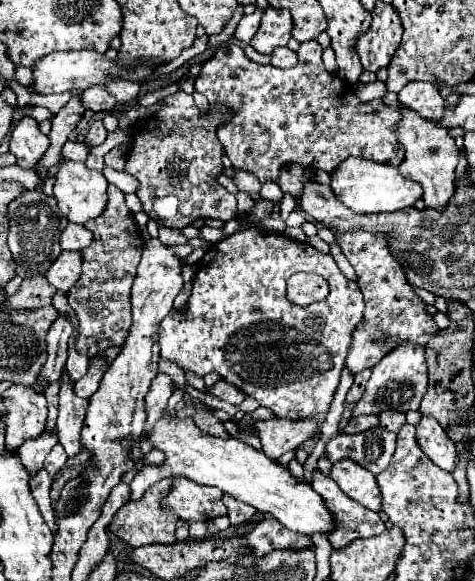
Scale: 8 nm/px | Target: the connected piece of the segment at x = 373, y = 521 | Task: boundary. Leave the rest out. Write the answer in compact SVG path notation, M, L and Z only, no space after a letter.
M320 470L314 472L312 488L322 496L324 504L326 504L326 508L330 508L330 514L334 516L334 520L338 520L338 528L334 528L334 532L330 532L330 536L328 536L334 550L344 548L346 544L350 544L356 538L378 536L380 532L386 530L386 526L378 514L374 514L372 510L364 508L362 504L350 500L338 488L338 484L332 478L324 476Z

